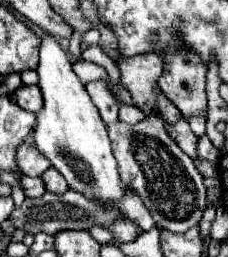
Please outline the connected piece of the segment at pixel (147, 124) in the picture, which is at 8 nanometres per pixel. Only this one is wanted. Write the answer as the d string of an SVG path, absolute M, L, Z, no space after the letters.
M151 113L137 125L125 125L123 121L117 121L107 129L113 155L119 163L121 183L139 193L157 227L169 229L171 233L185 233L193 225L199 225L205 211L207 193L203 177L197 173L193 159L183 153L181 147L177 147L177 143L165 133L165 123L159 119L159 115Z

